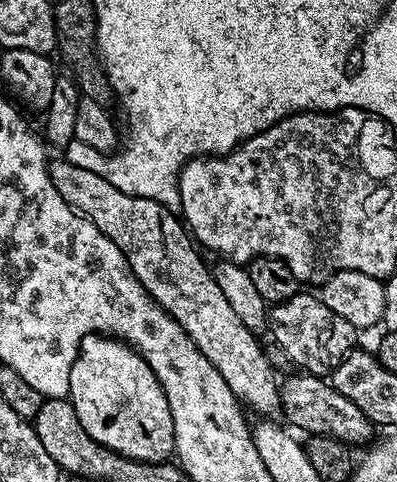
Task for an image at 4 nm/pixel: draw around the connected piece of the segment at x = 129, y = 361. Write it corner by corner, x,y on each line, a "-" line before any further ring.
100,334
82,336
81,349
71,366
67,399
83,430
95,442
145,464
160,464
174,455
175,426
159,378
124,340

